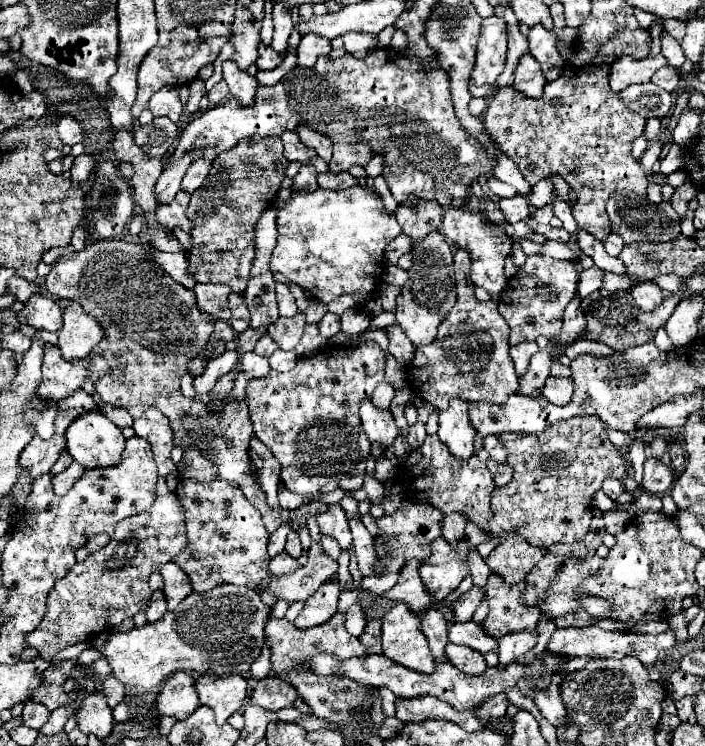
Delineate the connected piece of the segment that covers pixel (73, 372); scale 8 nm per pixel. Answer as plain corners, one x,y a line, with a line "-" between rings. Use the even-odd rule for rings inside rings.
47,351
43,361
43,381
37,389
37,395
51,401
61,401
73,391
81,389
85,381
99,381
101,377
111,375
111,367
101,355
89,355
81,361
69,363
57,351

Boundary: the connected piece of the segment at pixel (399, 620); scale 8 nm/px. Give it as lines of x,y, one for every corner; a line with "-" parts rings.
405,603
395,605
383,617
383,655
395,663
419,671
435,671
435,659
429,651
429,643
421,633
423,615
413,615

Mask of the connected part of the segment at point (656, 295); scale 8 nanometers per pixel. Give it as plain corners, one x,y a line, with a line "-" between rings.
645,281
645,283
637,283
631,289
631,295
635,299
635,303
643,309
643,311
653,311
657,305
661,305
663,301
663,293
661,287
653,281

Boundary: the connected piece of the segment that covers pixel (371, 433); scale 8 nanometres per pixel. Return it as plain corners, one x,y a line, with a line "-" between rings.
371,399
361,401
361,423
369,441
381,447
389,447
399,433
391,411
377,409

